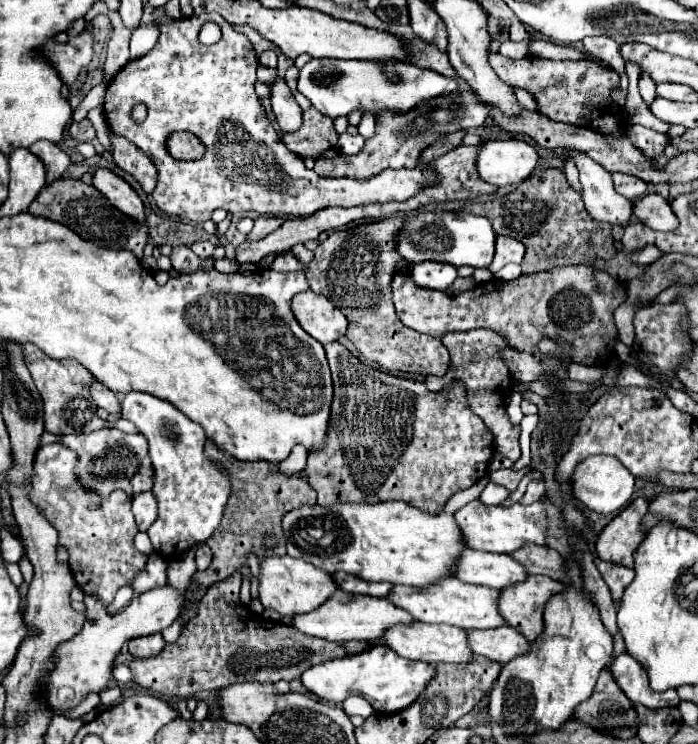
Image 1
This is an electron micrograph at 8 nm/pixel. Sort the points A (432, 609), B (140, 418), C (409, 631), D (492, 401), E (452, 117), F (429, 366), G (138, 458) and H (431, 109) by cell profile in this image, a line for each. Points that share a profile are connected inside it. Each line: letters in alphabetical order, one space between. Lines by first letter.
A
B
C
D
E H
F
G

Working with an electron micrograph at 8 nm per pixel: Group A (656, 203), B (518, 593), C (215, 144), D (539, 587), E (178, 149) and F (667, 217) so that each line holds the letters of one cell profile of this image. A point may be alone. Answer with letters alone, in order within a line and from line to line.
A F
B D
C
E

